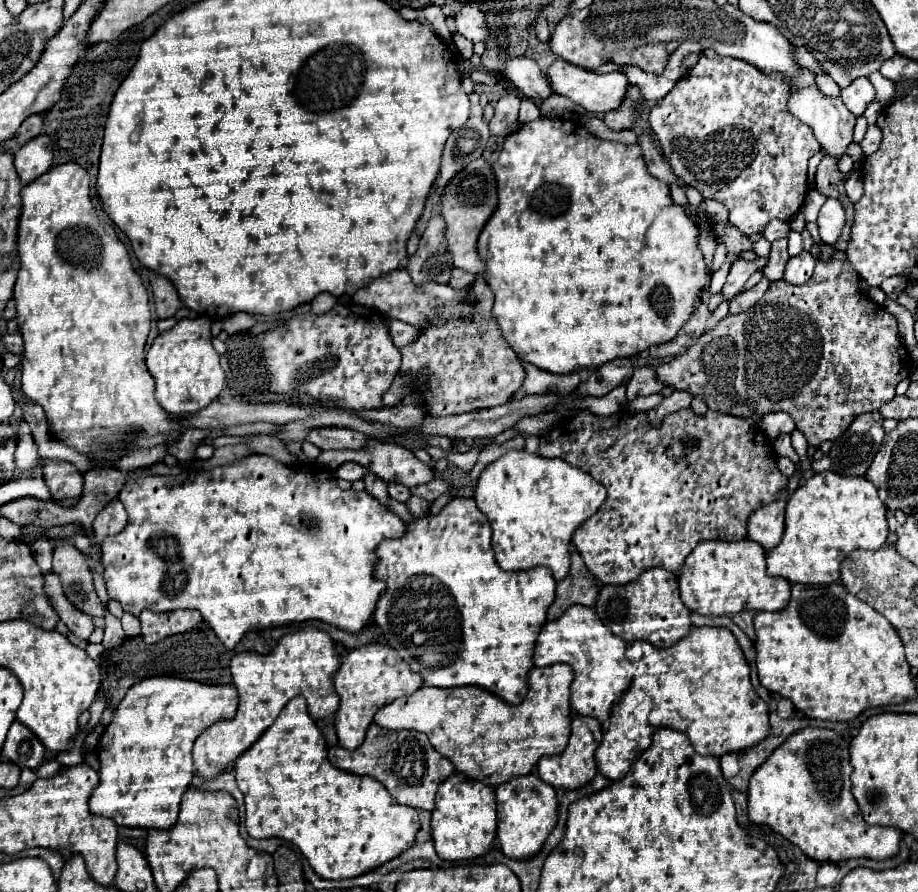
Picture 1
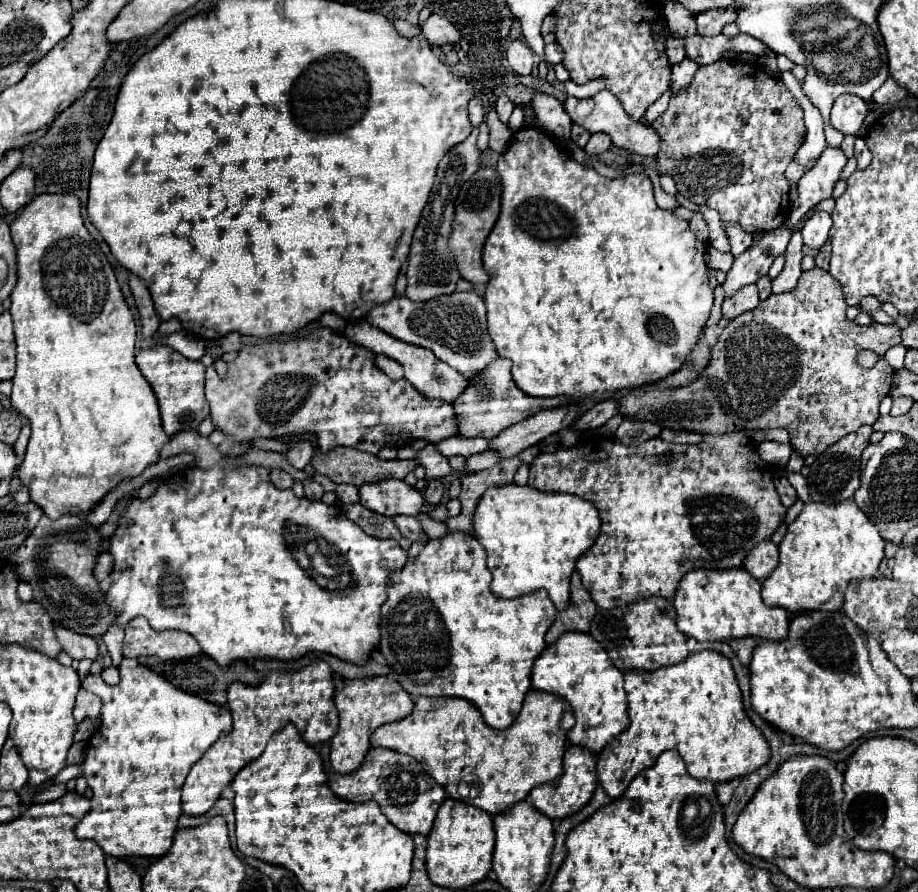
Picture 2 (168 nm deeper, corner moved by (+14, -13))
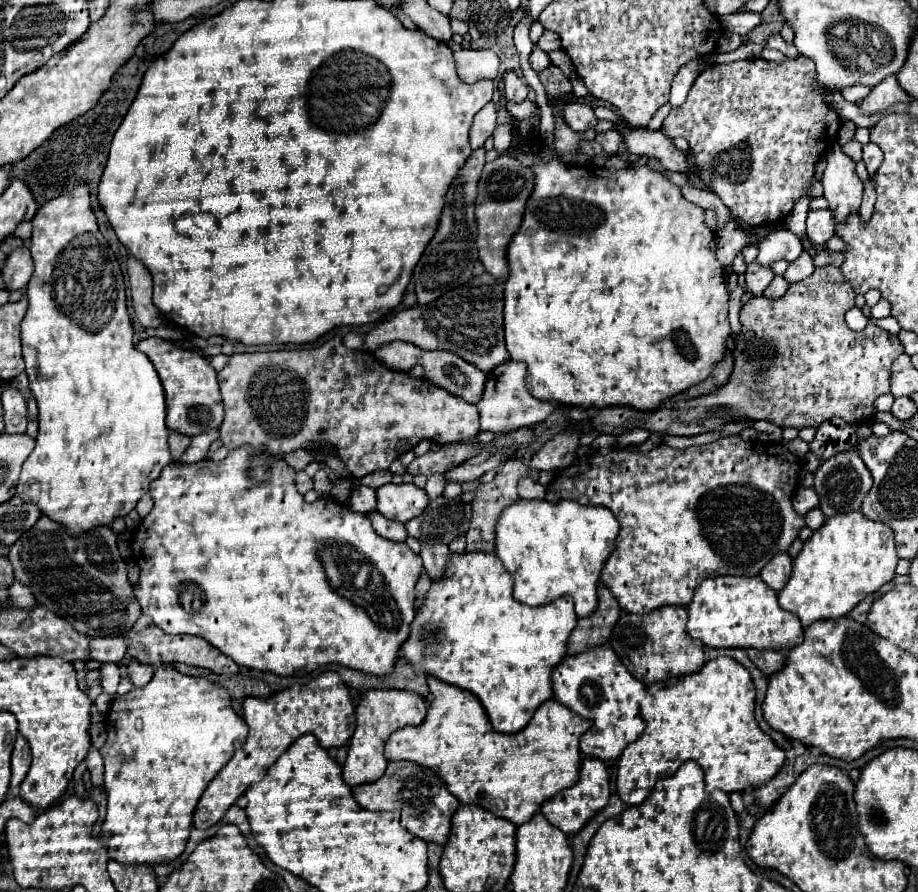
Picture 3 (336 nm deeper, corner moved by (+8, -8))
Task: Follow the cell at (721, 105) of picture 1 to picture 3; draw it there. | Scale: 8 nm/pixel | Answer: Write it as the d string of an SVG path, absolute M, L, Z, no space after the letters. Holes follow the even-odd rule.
M805 56L795 60L787 58L783 64L767 62L763 58L715 64L697 76L687 100L673 108L663 122L661 130L669 138L681 136L689 142L693 174L707 190L717 194L733 216L745 226L761 226L787 218L795 200L811 178L813 162L829 152L837 142L839 116L823 102L819 94L811 90L813 78L815 62L807 60Z

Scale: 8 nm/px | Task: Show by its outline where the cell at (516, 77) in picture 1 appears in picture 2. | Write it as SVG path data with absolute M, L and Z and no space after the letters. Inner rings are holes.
M535 91L531 107L535 111L537 121L543 125L543 129L549 133L551 139L555 139L559 145L569 143L573 121L567 115L567 111L563 109L561 101L557 101L551 95L543 95L543 93Z

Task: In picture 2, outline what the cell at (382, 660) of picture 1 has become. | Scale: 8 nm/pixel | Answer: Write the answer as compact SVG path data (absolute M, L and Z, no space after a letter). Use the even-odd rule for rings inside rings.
M387 675L345 681L345 687L335 695L335 705L339 709L339 731L331 739L331 765L337 773L351 773L353 769L361 767L365 753L369 753L369 737L373 735L373 731L381 725L403 719L407 713L413 711L415 703L411 695L401 685L397 685L393 675Z

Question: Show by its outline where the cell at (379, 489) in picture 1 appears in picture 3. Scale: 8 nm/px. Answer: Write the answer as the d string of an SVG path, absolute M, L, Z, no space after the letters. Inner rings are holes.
M373 512L373 516L369 516L369 514L365 514L365 516L371 520L371 524L373 524L373 528L375 528L375 532L379 536L389 538L389 540L395 540L395 542L405 542L405 538L407 538L405 524L387 520L387 518L379 516L379 512Z

